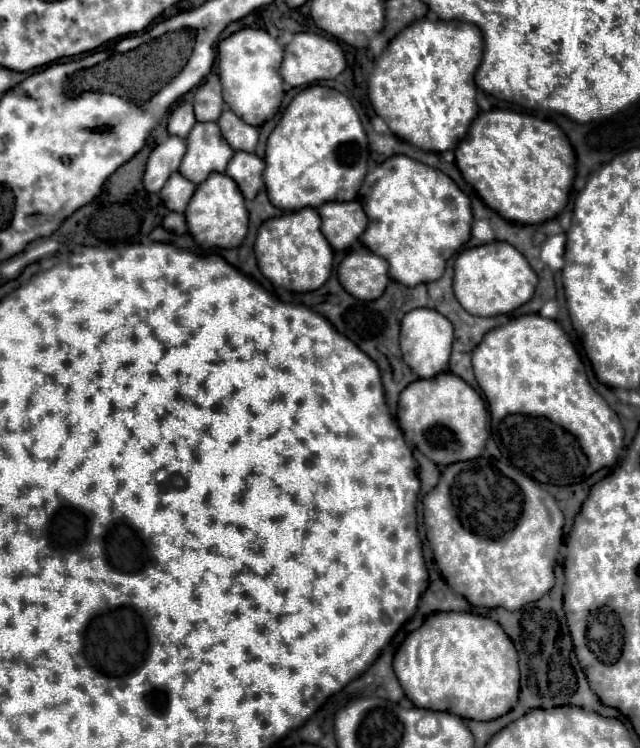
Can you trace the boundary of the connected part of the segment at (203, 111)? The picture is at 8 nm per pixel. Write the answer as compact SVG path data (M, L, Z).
M215 72L209 74L205 82L197 88L193 98L193 108L197 122L217 122L219 114L225 108L225 102L221 98L221 82Z

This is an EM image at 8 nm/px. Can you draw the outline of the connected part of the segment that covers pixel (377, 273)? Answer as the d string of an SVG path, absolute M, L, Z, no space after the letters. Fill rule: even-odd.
M365 246L351 250L339 266L339 282L351 296L373 302L389 284L387 262Z

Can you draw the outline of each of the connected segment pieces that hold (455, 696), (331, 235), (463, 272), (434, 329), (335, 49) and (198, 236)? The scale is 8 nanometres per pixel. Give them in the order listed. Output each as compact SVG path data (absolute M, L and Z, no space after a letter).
M437 612L429 616L421 628L407 635L393 660L394 672L399 678L405 696L427 710L451 712L467 720L495 720L507 714L519 698L519 664L517 650L503 628L479 614L469 612Z
M327 202L327 204L319 206L317 212L323 220L323 224L321 224L323 236L327 238L327 242L331 242L333 250L347 250L367 228L367 216L359 202Z
M489 242L477 248L463 250L455 260L453 290L461 306L475 316L507 314L523 306L535 292L537 274L531 270L525 256L507 242Z
M415 308L407 312L401 320L399 344L401 344L405 364L419 378L433 378L435 374L441 374L448 369L451 344L453 344L453 326L445 316L441 316L433 308Z
M301 32L293 36L293 40L285 48L285 56L281 64L281 76L289 86L303 86L317 80L331 80L337 78L343 70L345 70L345 56L341 46L327 36L311 34L311 32Z
M209 174L209 178L197 186L197 190L195 190L195 194L185 210L185 220L187 220L189 234L203 248L213 248L213 246L215 248L237 248L247 234L247 223L249 222L243 194L227 174Z

